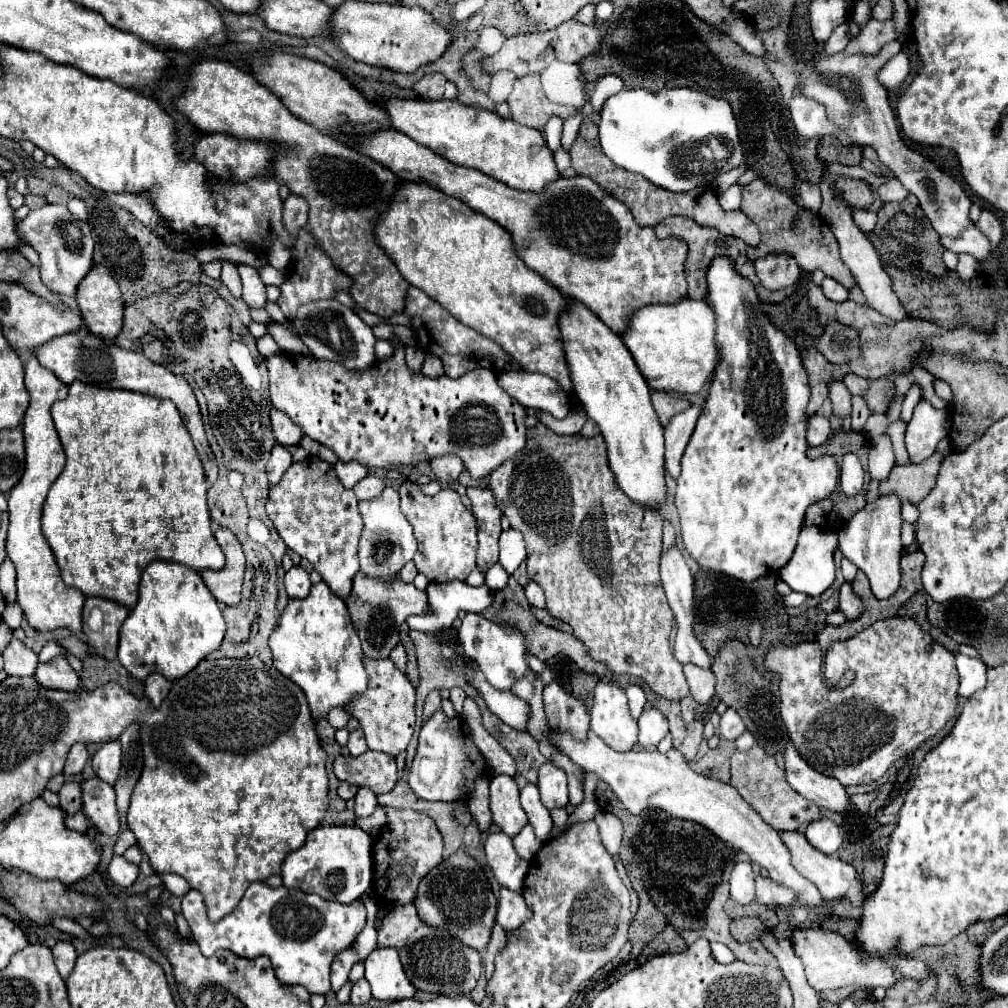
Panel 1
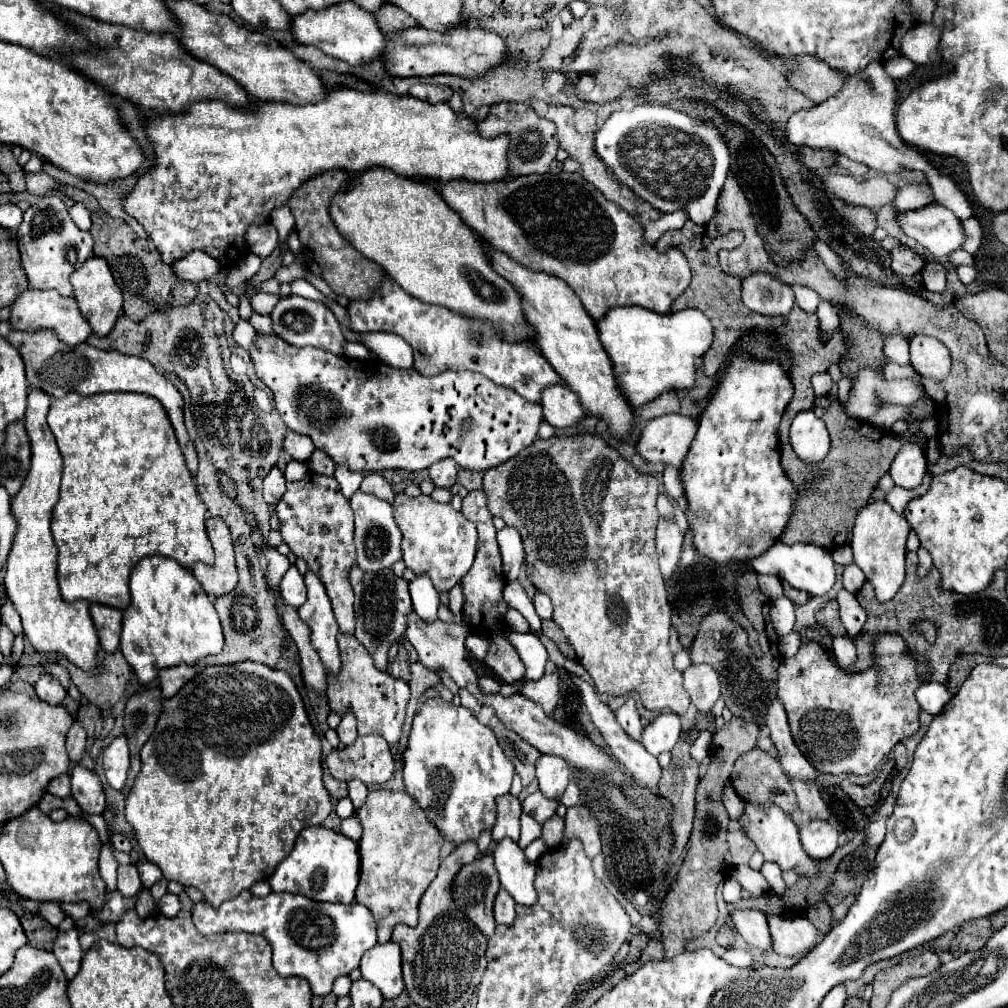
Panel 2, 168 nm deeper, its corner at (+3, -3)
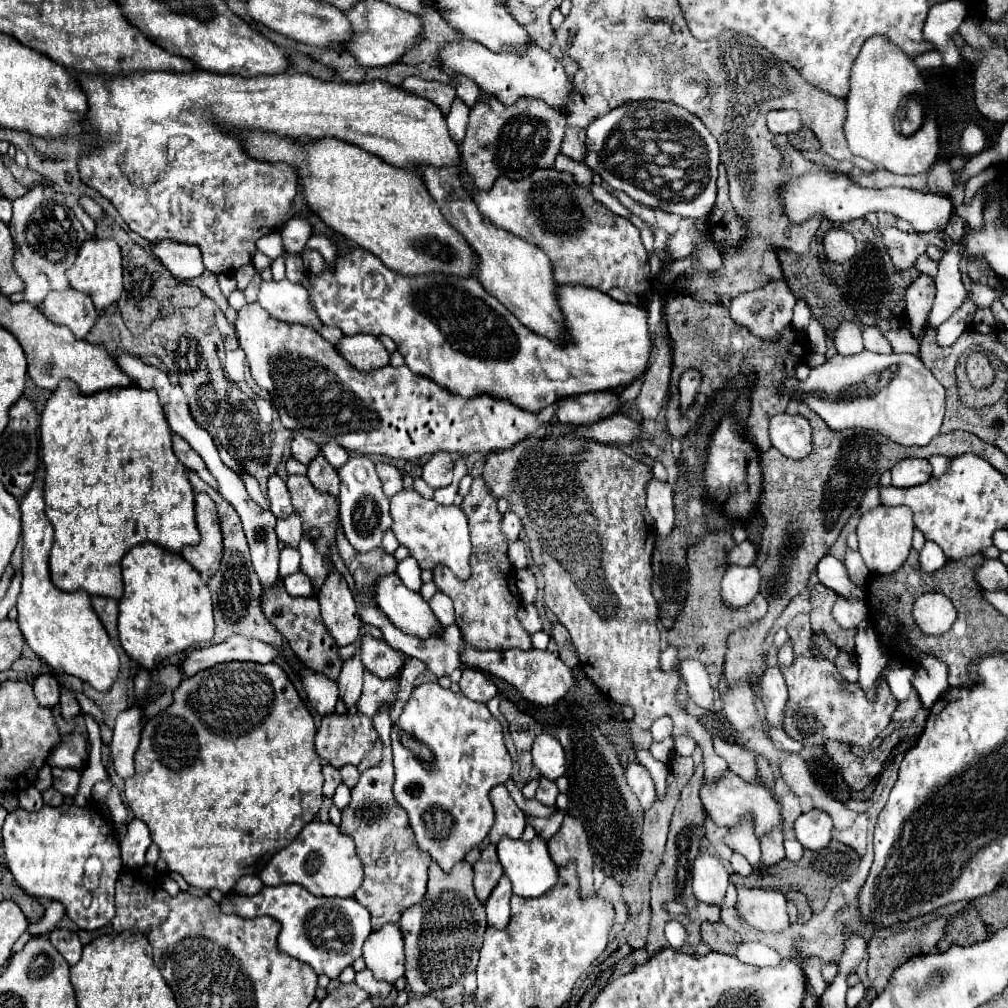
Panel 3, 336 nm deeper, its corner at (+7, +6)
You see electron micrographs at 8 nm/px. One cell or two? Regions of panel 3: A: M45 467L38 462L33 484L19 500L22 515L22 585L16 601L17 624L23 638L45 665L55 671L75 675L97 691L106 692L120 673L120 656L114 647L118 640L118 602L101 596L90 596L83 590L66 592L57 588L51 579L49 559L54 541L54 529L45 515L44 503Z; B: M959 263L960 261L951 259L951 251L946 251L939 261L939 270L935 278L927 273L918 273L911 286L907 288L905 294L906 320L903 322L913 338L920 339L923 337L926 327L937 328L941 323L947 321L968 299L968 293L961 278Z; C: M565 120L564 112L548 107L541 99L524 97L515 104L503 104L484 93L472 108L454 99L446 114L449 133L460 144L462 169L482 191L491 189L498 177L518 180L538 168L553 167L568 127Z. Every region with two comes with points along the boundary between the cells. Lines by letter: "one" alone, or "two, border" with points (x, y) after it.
A: two, border (90, 596), (92, 609), (108, 636), (114, 641)
B: two, border (934, 278), (935, 296), (926, 316), (925, 327)
C: two, border (470, 108), (465, 124), (465, 134), (460, 144)

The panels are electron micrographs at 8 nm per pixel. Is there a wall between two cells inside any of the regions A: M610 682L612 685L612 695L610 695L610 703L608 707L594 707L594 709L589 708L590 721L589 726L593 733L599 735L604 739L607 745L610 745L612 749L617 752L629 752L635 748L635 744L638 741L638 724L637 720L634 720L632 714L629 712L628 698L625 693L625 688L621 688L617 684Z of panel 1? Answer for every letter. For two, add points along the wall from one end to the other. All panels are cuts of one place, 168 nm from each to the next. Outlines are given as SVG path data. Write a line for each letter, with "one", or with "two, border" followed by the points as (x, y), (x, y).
A: one

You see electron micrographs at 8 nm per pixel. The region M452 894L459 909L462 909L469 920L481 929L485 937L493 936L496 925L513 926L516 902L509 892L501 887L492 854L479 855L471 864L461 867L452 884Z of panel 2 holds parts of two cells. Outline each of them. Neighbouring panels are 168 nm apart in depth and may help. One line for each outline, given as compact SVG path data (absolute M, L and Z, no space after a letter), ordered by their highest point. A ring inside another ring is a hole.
M486 853L461 867L452 884L452 894L459 909L487 938L492 937L496 929L494 901L501 888L493 856Z
M503 887L499 889L499 893L494 901L494 919L496 925L513 926L516 918L516 902L515 899L505 891Z

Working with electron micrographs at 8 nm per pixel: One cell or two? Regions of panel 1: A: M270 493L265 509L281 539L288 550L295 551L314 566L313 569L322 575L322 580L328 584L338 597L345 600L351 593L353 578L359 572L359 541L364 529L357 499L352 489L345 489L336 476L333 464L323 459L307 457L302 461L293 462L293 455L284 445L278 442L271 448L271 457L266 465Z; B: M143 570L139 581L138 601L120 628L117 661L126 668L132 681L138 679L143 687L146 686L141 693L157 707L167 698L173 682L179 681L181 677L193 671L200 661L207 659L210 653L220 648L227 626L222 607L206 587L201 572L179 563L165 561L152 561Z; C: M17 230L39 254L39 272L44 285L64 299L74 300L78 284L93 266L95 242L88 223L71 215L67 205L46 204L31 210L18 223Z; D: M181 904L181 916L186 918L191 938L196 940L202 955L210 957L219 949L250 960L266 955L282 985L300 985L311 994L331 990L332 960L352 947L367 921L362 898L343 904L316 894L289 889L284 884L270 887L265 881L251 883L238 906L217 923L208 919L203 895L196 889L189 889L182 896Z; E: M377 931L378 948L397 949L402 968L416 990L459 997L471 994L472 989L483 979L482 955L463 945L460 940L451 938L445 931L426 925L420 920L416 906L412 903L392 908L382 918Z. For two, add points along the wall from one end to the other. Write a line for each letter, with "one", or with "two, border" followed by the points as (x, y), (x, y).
A: two, border (293, 462), (283, 472), (279, 480), (270, 486)
B: two, border (173, 681), (158, 672), (153, 672), (143, 684)
C: one
D: one
E: one

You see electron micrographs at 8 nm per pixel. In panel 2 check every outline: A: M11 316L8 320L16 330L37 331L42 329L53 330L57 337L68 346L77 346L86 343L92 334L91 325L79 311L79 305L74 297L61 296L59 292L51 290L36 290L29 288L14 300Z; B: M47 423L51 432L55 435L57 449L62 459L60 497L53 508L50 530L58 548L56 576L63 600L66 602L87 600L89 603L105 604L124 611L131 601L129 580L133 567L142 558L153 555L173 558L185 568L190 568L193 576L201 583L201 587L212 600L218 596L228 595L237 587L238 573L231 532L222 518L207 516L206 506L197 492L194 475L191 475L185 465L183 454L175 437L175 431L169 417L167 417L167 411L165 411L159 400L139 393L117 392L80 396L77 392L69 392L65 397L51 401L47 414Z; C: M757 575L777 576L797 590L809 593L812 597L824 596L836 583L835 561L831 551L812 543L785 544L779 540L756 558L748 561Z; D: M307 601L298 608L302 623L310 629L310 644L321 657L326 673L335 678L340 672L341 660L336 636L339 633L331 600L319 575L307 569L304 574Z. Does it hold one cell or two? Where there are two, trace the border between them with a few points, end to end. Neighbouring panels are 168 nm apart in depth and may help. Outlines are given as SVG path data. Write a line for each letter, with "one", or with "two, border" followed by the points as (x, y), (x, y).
A: one
B: two, border (207, 516), (204, 526), (214, 553), (214, 562), (196, 562), (191, 568)
C: one
D: one

